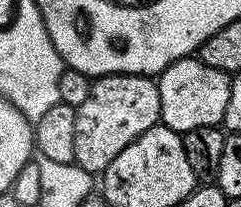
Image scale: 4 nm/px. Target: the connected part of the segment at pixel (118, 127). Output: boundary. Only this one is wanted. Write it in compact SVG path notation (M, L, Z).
M103 74L90 83L88 100L76 108L76 156L74 162L93 176L102 171L148 128L159 125L160 92L153 77L145 74Z

